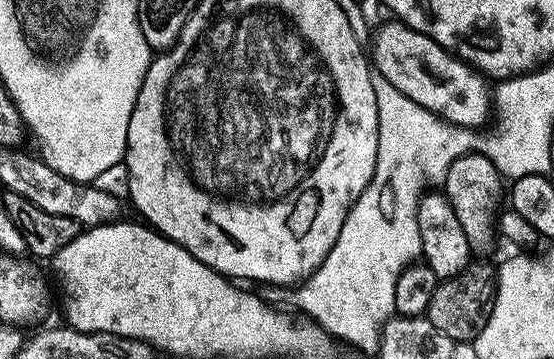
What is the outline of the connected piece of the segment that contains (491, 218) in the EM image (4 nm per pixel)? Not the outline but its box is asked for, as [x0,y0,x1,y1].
[442,153,505,251]

